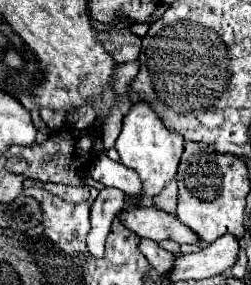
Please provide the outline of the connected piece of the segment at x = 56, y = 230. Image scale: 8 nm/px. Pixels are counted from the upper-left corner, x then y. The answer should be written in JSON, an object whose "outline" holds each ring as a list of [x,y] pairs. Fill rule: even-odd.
{"outline":[[[38,187],[30,189],[30,197],[38,199],[44,211],[44,217],[42,217],[44,235],[50,237],[68,255],[76,255],[76,253],[88,255],[86,251],[86,233],[90,227],[88,211],[96,195],[98,195],[98,189],[90,187],[88,203],[72,205],[52,195],[50,191],[44,191]]]}

